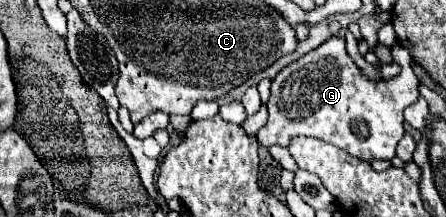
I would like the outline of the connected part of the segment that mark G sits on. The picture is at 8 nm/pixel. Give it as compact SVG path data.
M331 36L315 50L301 56L297 62L283 68L271 82L271 96L267 102L269 120L257 134L259 144L265 148L269 148L273 144L287 148L291 138L295 138L295 136L313 136L313 138L325 140L325 142L349 152L355 158L363 158L367 162L375 160L375 158L377 160L391 160L395 156L397 142L405 134L403 110L407 106L415 104L419 98L419 82L411 70L412 58L408 50L395 44L391 47L391 51L393 61L401 66L401 74L395 78L387 78L387 80L367 78L363 74L363 70L347 54L345 38L339 38L339 36Z

